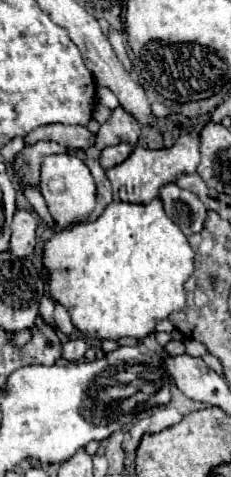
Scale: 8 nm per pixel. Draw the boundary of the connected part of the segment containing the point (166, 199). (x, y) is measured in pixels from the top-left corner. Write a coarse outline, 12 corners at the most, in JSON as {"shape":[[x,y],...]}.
{"shape":[[174,182],[160,188],[168,218],[186,236],[202,230],[206,206]]}

